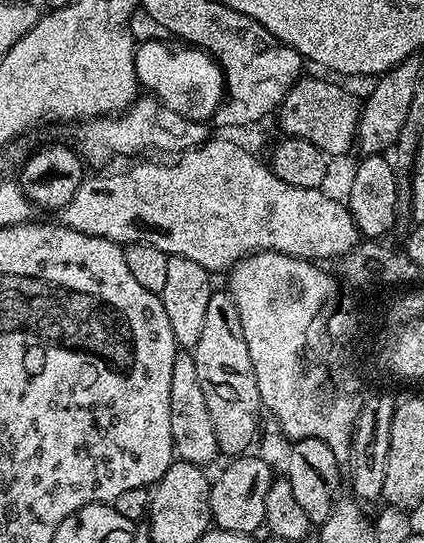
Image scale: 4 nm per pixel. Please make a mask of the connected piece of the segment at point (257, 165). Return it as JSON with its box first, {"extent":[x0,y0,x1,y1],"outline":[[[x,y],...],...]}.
{"extent":[61,137,360,273],"outline":[[[211,137],[198,147],[181,152],[177,159],[178,163],[134,161],[123,171],[83,178],[76,197],[62,208],[61,222],[80,233],[104,237],[119,245],[156,245],[165,255],[188,257],[188,261],[196,261],[196,265],[211,273],[229,272],[235,263],[256,251],[279,251],[311,261],[337,261],[360,242],[350,208],[341,198],[333,199],[316,187],[300,189],[300,185],[280,181],[263,160],[262,164],[248,148],[230,139]]]}

